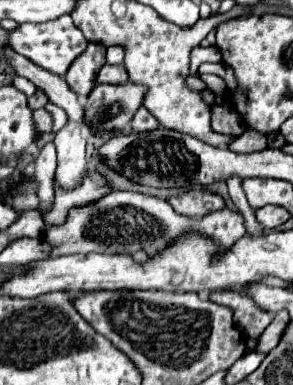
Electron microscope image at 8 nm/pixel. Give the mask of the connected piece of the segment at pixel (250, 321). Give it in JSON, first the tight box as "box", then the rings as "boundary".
{"box":[209,291,275,337],"boundary":[[[209,291],[209,299],[231,307],[235,313],[233,319],[237,321],[237,329],[247,337],[259,337],[275,317],[273,313],[263,311],[247,293],[241,291]]]}

